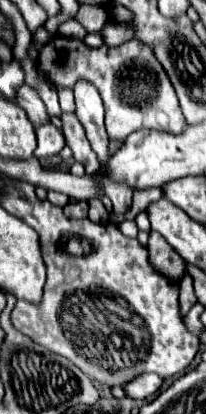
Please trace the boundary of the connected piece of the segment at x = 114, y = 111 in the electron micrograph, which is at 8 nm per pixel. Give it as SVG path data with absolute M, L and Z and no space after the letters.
M56 37L40 51L38 73L60 87L72 87L76 79L94 83L104 101L106 131L110 139L124 141L124 137L138 129L180 133L186 127L168 73L156 59L152 47L138 39L132 39L122 47L90 49L86 45L74 43L74 39Z

